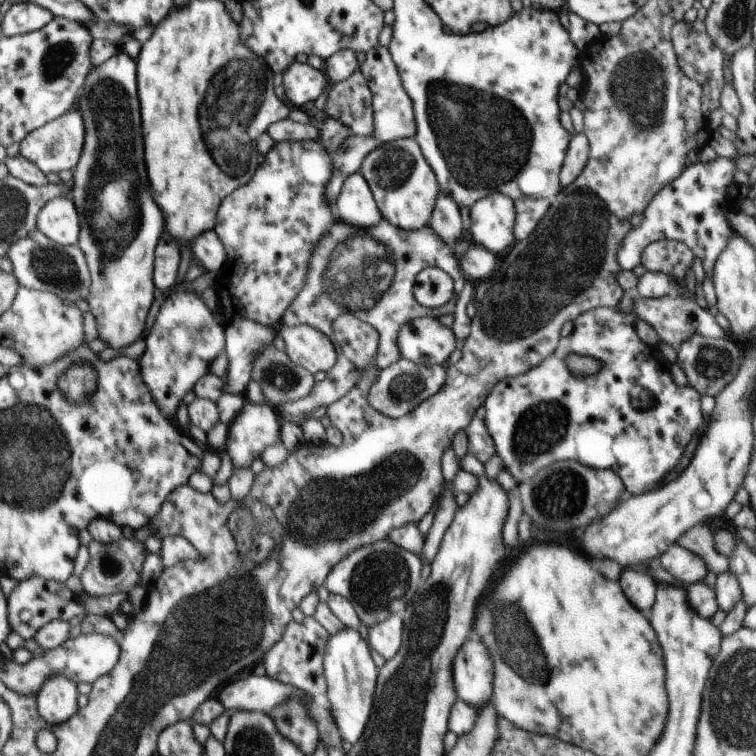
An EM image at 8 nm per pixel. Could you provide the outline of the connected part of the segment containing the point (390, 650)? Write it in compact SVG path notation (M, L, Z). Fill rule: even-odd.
M391 614L384 622L368 628L368 644L386 660L394 658L402 646L404 619L398 614Z

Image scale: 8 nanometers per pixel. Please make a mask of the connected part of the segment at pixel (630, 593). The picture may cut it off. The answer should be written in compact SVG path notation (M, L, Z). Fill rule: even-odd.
M627 568L621 572L618 584L622 587L626 598L641 613L648 612L655 603L657 582L647 572L638 568Z

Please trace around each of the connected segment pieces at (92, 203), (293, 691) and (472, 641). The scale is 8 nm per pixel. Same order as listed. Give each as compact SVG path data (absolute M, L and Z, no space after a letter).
M121 50L116 56L112 56L100 64L92 68L92 72L86 77L82 90L78 93L77 100L78 111L84 124L86 124L86 138L85 149L82 150L82 158L78 162L77 167L74 169L74 206L78 208L78 214L81 220L81 234L79 246L85 252L85 258L88 260L89 273L92 275L92 284L90 285L89 296L86 298L90 306L90 312L96 319L96 326L98 327L98 336L100 340L108 344L110 348L115 350L122 350L134 343L134 340L142 340L145 334L142 334L144 330L144 320L146 320L146 314L152 306L152 300L154 298L154 292L156 290L155 284L152 284L152 270L154 270L155 261L155 248L158 241L164 232L164 216L160 212L160 208L156 206L156 202L152 200L152 194L150 194L150 182L148 182L148 174L146 174L146 164L144 164L144 148L142 148L142 126L140 126L140 104L138 104L138 94L136 94L136 64L134 60L124 54Z
M250 675L243 680L234 680L220 689L218 700L226 710L272 712L276 706L294 698L300 690L278 682L268 675Z
M474 632L458 650L452 662L452 676L458 699L464 700L468 706L480 710L492 701L494 660Z

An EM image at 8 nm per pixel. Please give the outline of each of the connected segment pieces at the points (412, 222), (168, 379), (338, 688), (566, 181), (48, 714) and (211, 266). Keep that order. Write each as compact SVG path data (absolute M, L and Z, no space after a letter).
M414 137L386 142L374 148L362 161L359 171L372 190L374 200L384 220L400 230L410 232L429 225L436 198L441 190L434 170L424 158Z
M194 292L169 293L161 305L154 326L146 338L146 348L138 361L141 375L149 386L160 412L177 425L176 412L182 398L194 390L196 382L210 373L210 364L225 352L224 327L204 300Z
M340 630L340 634L330 635L324 652L324 676L326 676L326 696L330 702L330 712L338 727L341 739L356 744L366 730L366 724L374 704L374 691L379 668L370 656L368 644L357 630Z
M573 133L559 172L561 189L572 184L582 174L588 160L588 153L589 145L586 135Z
M62 674L50 676L36 697L38 714L50 725L62 724L77 714L78 699L76 682Z
M214 230L200 234L192 240L192 258L194 261L202 262L206 271L219 272L226 262L226 250L224 244Z

